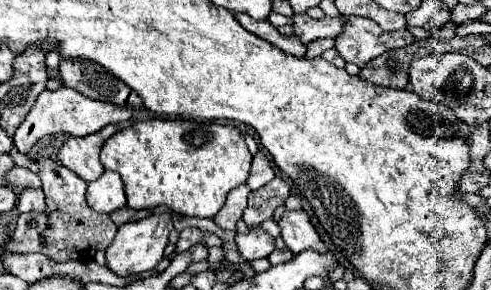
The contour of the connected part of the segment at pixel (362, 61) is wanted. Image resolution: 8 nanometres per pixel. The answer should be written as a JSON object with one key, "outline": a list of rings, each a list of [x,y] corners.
{"outline":[[[345,18],[345,30],[337,36],[337,52],[345,58],[345,62],[353,62],[363,68],[369,60],[379,54],[403,48],[413,42],[409,30],[385,32],[373,20],[367,18]]]}

